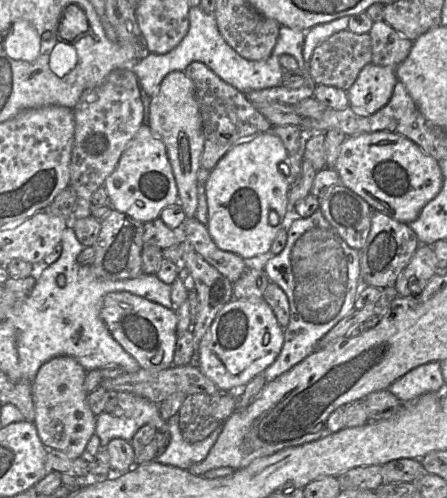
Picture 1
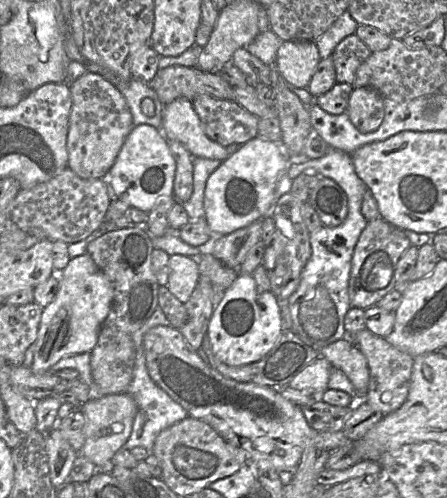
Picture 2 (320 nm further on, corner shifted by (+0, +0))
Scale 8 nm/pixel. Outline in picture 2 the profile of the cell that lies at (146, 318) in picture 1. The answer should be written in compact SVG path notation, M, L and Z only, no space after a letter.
M155 326L146 332L143 343L146 367L152 380L179 403L189 416L206 422L225 440L245 450L247 459L255 463L256 467L294 474L304 450L315 447L315 437L319 431L309 426L300 406L283 398L272 387L238 382L223 376L190 348L179 329L172 326Z

